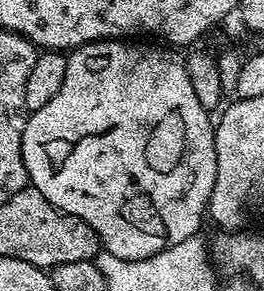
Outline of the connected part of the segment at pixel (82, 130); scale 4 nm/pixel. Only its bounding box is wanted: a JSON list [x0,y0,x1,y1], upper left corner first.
[22,40,216,260]

